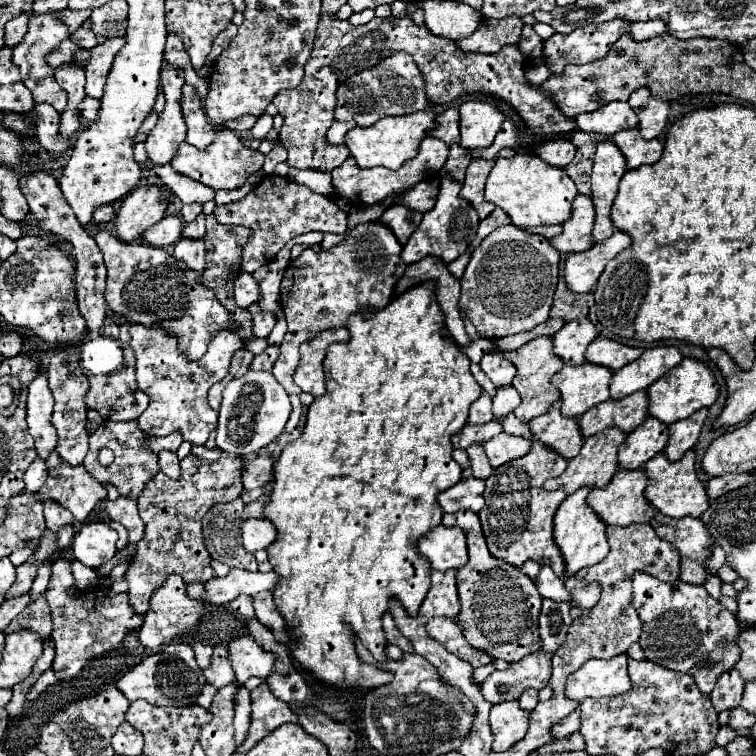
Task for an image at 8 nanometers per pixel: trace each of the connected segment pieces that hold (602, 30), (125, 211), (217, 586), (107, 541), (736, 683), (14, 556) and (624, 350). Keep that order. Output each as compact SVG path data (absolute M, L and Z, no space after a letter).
M614 17L612 21L606 23L598 23L598 25L586 25L580 29L574 29L570 35L558 35L554 33L550 39L544 41L542 51L544 51L544 63L550 69L550 73L562 73L566 69L566 65L584 65L588 61L594 61L598 57L604 57L610 49L610 45L614 45L618 41L620 35L628 33L632 21Z
M140 185L132 189L114 217L114 229L122 243L132 243L164 217L168 195L156 185Z
M230 569L226 577L214 577L206 587L206 601L210 603L230 603L232 599L240 595L256 595L260 591L274 591L278 585L280 577L278 573L252 573L244 569Z
M88 523L76 533L72 541L72 551L80 563L98 569L102 563L114 557L116 541L118 533L106 523Z
M736 669L724 671L718 677L718 681L714 685L714 691L710 693L714 709L724 711L724 709L738 707L744 693L744 687L745 681L742 681L742 677L740 677L740 673Z
M27 547L17 549L9 556L9 558L12 561L12 564L17 567L18 565L21 565L22 563L26 562L28 558L37 550L37 548L38 547L35 547L34 550Z
M596 337L596 341L592 341L586 349L586 361L606 365L612 371L616 371L638 359L642 353L644 353L642 347L628 347L606 337Z

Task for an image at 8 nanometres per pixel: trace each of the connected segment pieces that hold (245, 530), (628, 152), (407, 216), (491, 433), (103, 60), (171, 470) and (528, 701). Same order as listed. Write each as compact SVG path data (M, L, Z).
M246 519L242 525L242 541L246 551L256 553L268 549L276 539L276 527L268 519Z
M622 129L612 135L612 141L618 145L622 155L628 161L628 169L646 165L646 163L656 163L662 155L662 143L660 139L650 139L644 141L638 133L638 129Z
M392 205L382 213L382 217L378 221L388 225L394 231L396 239L400 241L400 245L404 245L408 241L410 233L418 227L420 219L422 219L422 213L412 211L412 209L404 207L404 205Z
M490 421L486 425L464 425L464 429L460 429L454 437L452 437L452 445L454 449L468 449L470 445L484 445L486 441L494 439L496 435L502 433L502 425L498 421Z
M116 37L116 39L106 39L102 45L96 45L90 49L90 59L84 65L88 97L96 97L96 99L102 97L104 83L112 67L112 59L122 49L122 45L124 45L124 37Z
M160 451L158 453L158 463L160 463L160 471L170 475L170 479L178 479L180 477L180 459L176 457L176 453Z
M524 689L522 697L518 701L522 703L522 709L532 711L536 707L536 703L538 703L538 691L536 689Z

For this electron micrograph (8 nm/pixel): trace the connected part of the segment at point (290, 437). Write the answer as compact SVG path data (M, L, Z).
M292 431L292 433L282 433L282 437L278 437L278 441L272 441L270 445L266 445L266 449L260 449L258 457L242 471L242 483L244 489L256 489L256 487L266 487L272 477L274 477L274 463L280 457L282 449L290 443L294 443L300 437L300 431Z

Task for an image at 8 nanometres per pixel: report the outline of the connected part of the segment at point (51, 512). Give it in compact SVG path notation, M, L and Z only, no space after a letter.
M44 499L44 517L46 517L46 527L50 531L58 531L62 525L74 521L74 517L70 517L70 511L62 505L56 505L56 501L46 501Z

